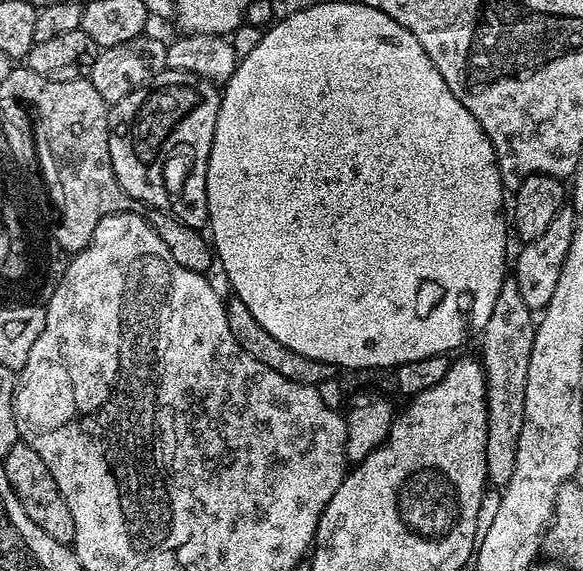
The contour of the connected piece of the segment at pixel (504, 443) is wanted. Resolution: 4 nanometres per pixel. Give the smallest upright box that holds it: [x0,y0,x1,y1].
[480,277,535,489]

